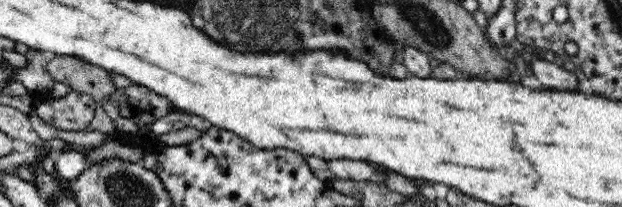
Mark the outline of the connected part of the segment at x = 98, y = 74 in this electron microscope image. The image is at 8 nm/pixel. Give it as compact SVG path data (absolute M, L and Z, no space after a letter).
M55 55L47 71L54 81L69 85L71 91L91 96L96 103L109 102L118 90L108 70L76 57Z

